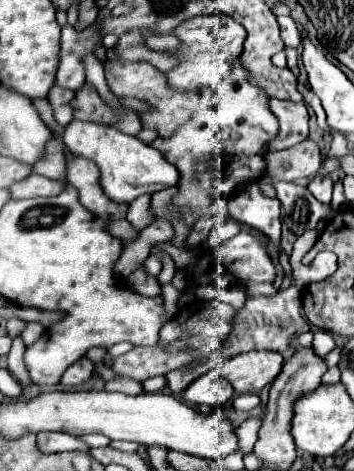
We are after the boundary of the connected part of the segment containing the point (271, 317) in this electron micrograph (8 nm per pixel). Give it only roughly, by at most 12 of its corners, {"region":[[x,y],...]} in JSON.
{"region":[[294,285],[248,297],[222,359],[288,351],[310,329]]}

